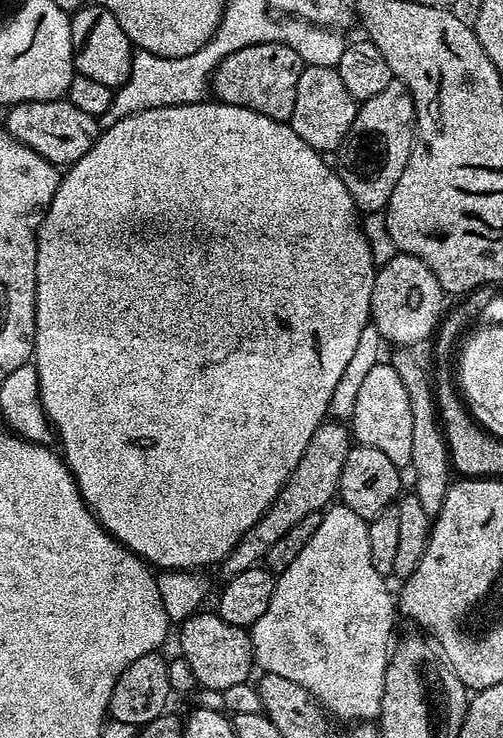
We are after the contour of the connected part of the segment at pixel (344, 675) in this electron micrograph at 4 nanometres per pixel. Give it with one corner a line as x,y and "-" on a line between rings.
333,503
321,515
318,530
314,530
314,534
310,534
310,542
306,542
306,546
302,546
302,550
298,550
294,562
290,562
290,566
286,566
286,570
276,576
274,598
270,598
270,606
266,606
266,614
262,614
262,618
258,618
258,622
254,622
250,629
252,659
259,667
261,664
264,672
282,674
282,678
290,678
290,682
298,682
298,686
302,686
307,692
312,693
317,704
329,717
337,716
340,720
348,720
347,722
372,722
379,717
382,710
382,694
386,682
390,645
393,643
392,627
395,626
396,620
398,621
398,604
394,599
394,592
388,589
389,581
385,576
378,574
378,570
374,570
374,562
370,558
368,525
369,521
358,518
358,514
354,514
354,510
350,510
345,504

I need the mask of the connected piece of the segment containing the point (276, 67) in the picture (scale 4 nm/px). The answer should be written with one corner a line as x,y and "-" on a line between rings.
285,44
246,46
242,50
234,50
234,54
217,66
210,81
210,92
219,103
242,106
258,114
266,114
266,118
288,122
294,114
301,67
296,51

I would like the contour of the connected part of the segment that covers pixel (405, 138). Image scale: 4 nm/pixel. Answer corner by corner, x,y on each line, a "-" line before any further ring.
393,78
374,98
363,101
356,109
356,117
346,134
346,138
338,149
340,161
335,161
336,173
342,178
342,186
350,190
350,198
357,209
364,214
380,214
388,206
390,194
394,194
394,186
398,186
398,178
402,178
402,170
406,170
406,162
412,153
412,143
416,137
416,107
414,98
405,84

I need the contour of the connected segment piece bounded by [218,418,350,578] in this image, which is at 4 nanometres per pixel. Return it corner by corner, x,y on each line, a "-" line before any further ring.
332,418
320,424
318,430
314,430
314,438
310,438
310,446
306,446
306,454
302,454
298,466
294,466
278,498
274,498
266,514
262,514
262,518
258,518
258,522
254,522
254,526
250,526
250,530
242,534
242,538
236,543
234,550
230,550
227,558
220,561
218,571
221,572
221,577
237,576
242,574
242,570
257,567
270,550
270,546
274,546
274,542
278,542
278,538
282,538
286,530
291,530
297,522
302,522
306,514
323,513
337,499
342,462
346,462
349,447
350,428
347,423

